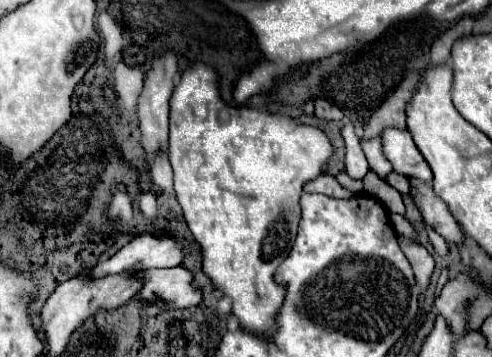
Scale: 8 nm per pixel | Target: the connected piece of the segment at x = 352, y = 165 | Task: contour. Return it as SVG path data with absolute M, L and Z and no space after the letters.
M350 121L344 123L342 137L346 141L346 173L352 179L362 179L368 173L368 161L360 147L360 137L354 133L354 125Z

